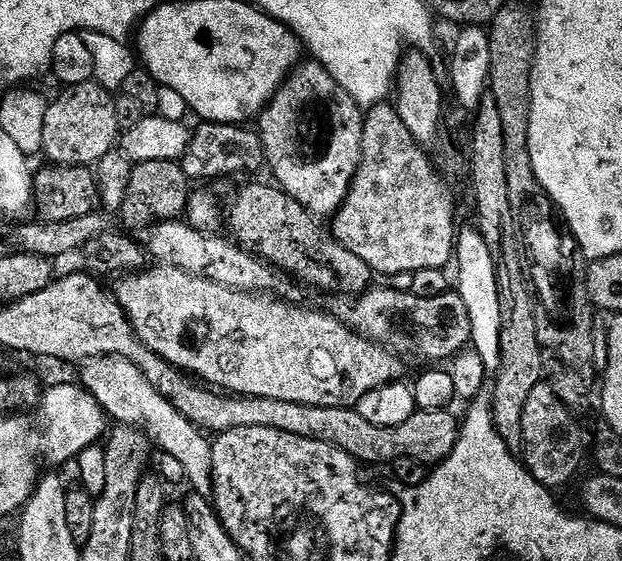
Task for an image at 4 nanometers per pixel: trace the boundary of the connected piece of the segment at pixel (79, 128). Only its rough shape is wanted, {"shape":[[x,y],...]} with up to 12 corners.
{"shape":[[64,87],[46,109],[43,154],[92,167],[122,134],[113,92]]}

